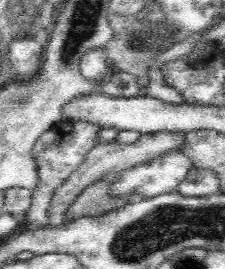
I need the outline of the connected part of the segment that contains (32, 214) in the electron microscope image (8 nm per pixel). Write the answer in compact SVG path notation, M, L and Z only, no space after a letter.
M68 120L68 124L72 126L68 133L60 134L55 142L41 153L39 157L35 158L38 169L38 186L36 186L36 190L32 190L32 193L34 193L32 206L26 212L26 216L31 222L29 225L26 225L27 228L34 229L52 225L47 216L47 208L52 200L54 191L82 164L88 152L98 144L96 139L96 134L100 130L98 125L82 120Z

